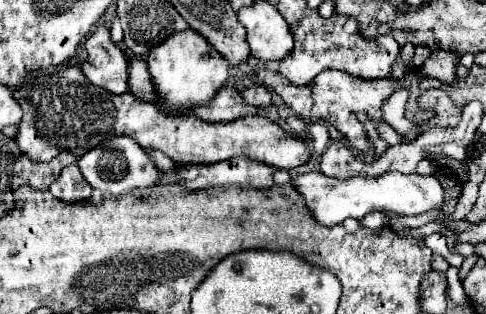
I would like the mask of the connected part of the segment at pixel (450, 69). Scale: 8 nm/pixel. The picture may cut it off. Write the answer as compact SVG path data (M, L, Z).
M437 49L417 71L425 77L435 77L443 83L453 83L457 79L457 57L445 49Z

